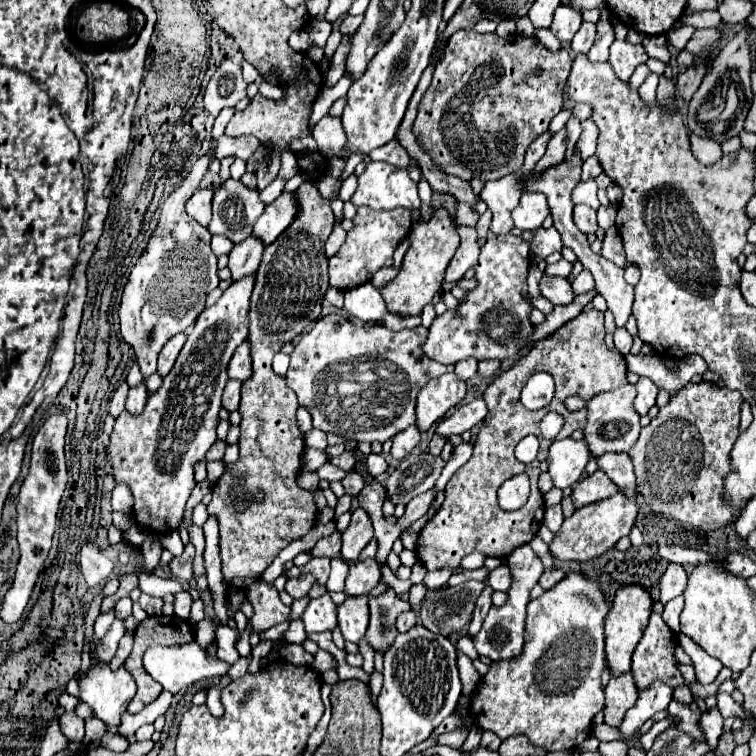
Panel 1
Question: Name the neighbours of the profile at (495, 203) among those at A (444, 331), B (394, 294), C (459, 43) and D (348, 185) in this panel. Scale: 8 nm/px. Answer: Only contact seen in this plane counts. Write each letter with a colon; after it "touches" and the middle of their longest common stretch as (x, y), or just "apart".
A: touches (499, 234)
B: apart
C: touches (503, 177)
D: apart

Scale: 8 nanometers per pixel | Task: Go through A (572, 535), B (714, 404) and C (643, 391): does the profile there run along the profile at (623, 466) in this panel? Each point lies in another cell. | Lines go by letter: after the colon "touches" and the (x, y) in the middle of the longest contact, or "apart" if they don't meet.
A: touches (625, 496)
B: touches (634, 475)
C: apart

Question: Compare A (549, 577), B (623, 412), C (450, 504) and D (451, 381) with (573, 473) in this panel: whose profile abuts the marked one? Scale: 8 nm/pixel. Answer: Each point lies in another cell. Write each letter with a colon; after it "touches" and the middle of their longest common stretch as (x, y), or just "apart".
A: apart
B: touches (587, 444)
C: touches (548, 450)
D: apart

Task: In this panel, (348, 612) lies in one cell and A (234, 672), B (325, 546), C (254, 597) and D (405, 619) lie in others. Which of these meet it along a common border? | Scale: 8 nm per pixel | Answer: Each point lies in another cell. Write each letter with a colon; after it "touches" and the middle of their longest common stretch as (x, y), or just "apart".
A: apart
B: apart
C: apart
D: apart

